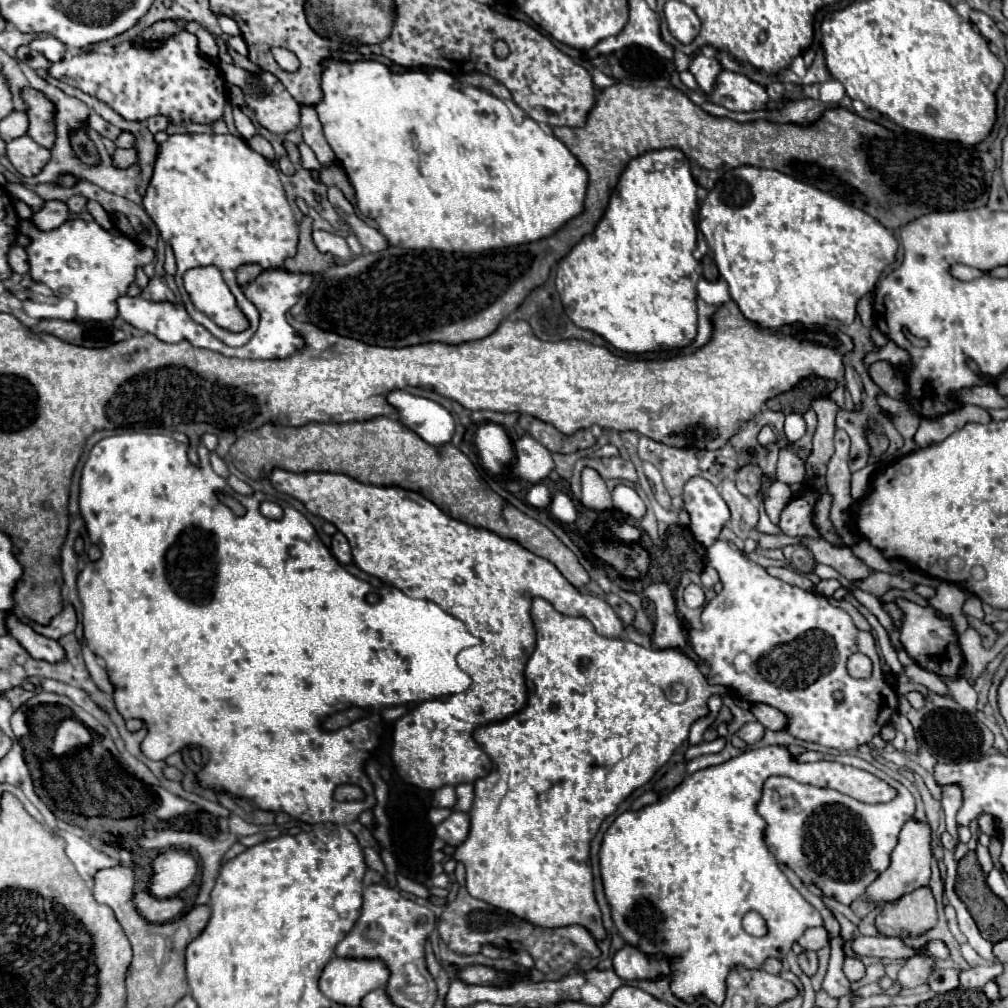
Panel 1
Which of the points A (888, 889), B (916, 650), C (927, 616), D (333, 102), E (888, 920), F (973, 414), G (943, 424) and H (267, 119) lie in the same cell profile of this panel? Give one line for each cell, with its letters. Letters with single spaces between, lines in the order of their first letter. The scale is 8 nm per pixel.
A
B C
D
E
F G
H

